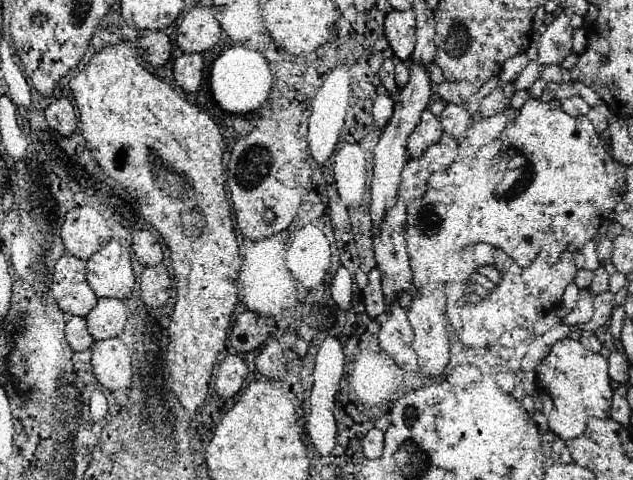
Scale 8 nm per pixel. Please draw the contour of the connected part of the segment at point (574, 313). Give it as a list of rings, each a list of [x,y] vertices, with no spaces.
[[[593,298],[580,299],[575,303],[575,307],[559,320],[561,325],[579,325],[590,321],[593,316]]]

